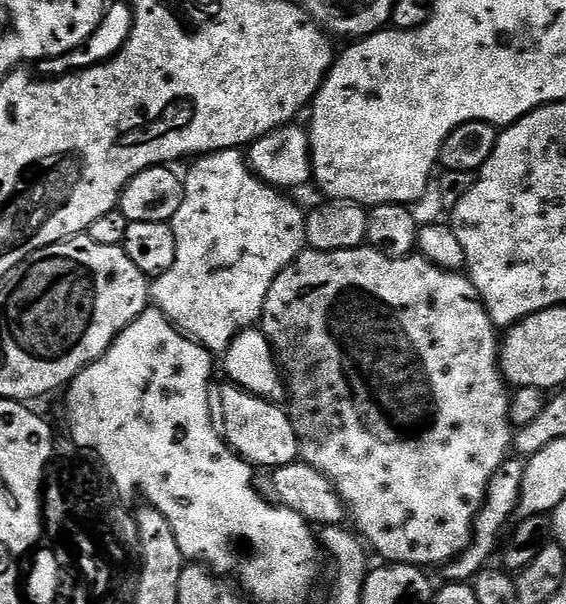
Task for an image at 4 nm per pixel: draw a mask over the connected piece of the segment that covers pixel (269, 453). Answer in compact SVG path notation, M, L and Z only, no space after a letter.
M222 381L221 387L209 395L209 408L213 412L213 424L237 455L254 468L276 468L298 461L297 437L289 420L289 411L276 401L255 396L242 386Z

